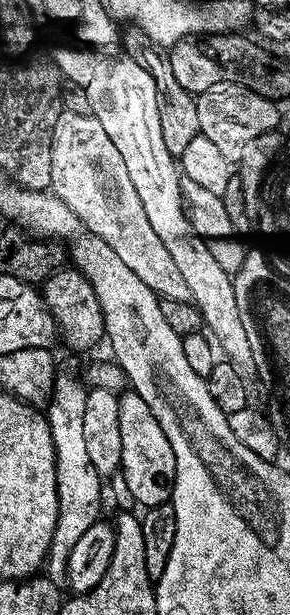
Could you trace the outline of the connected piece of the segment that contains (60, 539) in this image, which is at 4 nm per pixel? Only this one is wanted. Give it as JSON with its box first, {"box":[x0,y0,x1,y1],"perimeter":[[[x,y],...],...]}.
{"box":[45,371,105,585],"perimeter":[[[60,371],[55,377],[53,394],[45,409],[49,434],[53,434],[57,470],[57,526],[53,530],[53,542],[47,551],[45,572],[57,585],[66,581],[69,554],[77,541],[85,535],[85,530],[100,520],[99,507],[103,504],[103,496],[105,500],[104,481],[93,467],[93,461],[85,447],[85,398],[89,388],[80,377],[79,380]]]}

